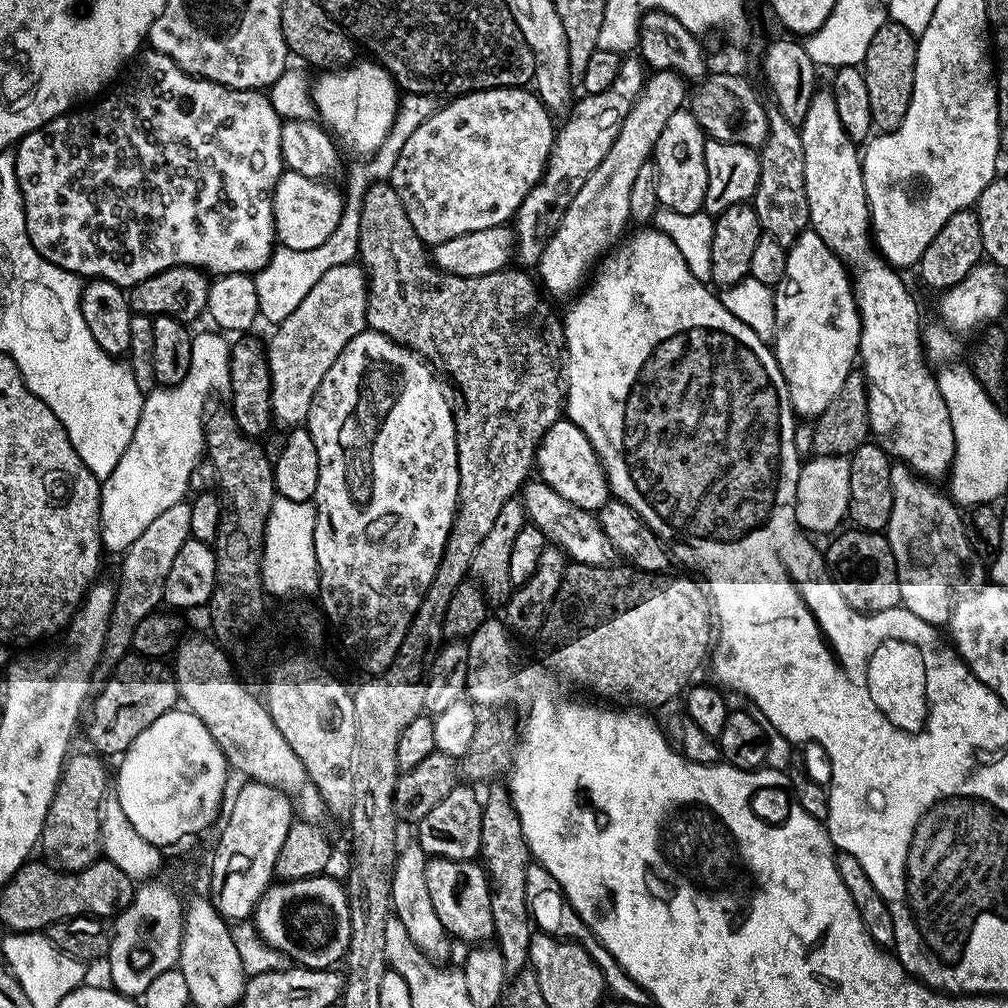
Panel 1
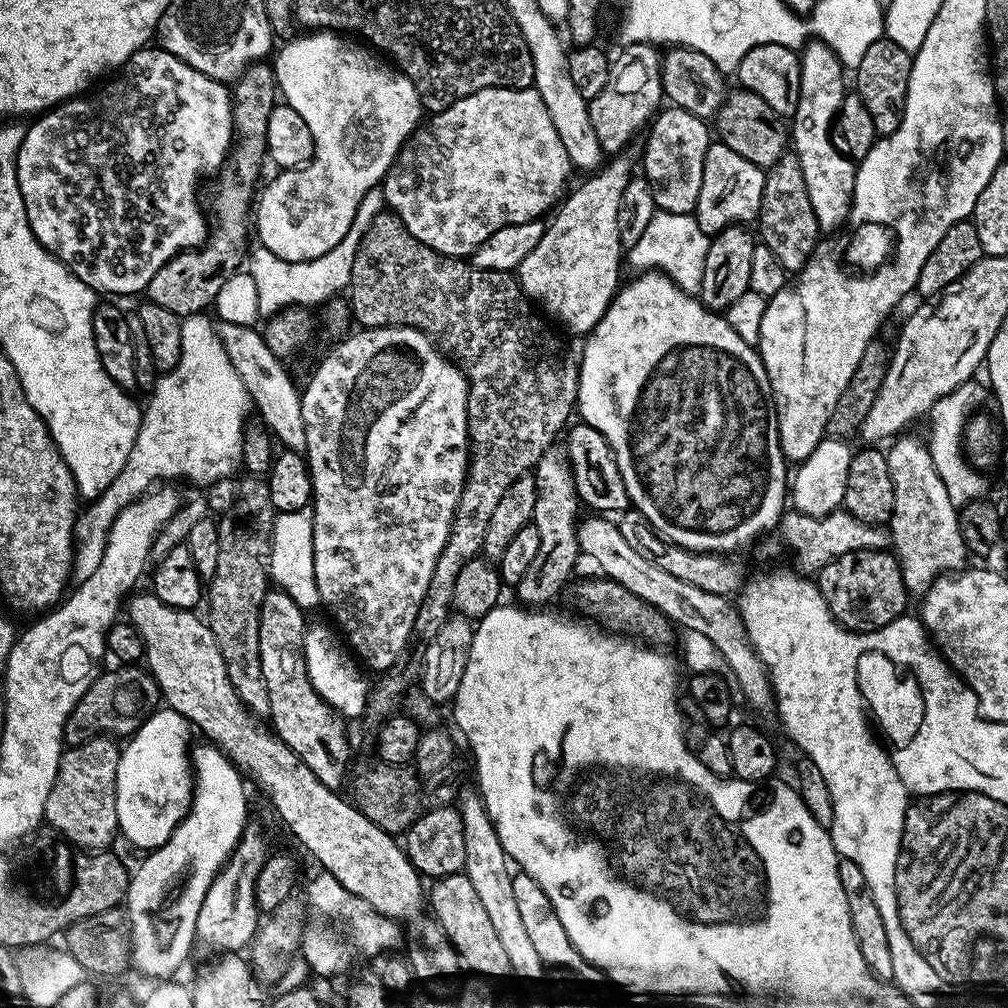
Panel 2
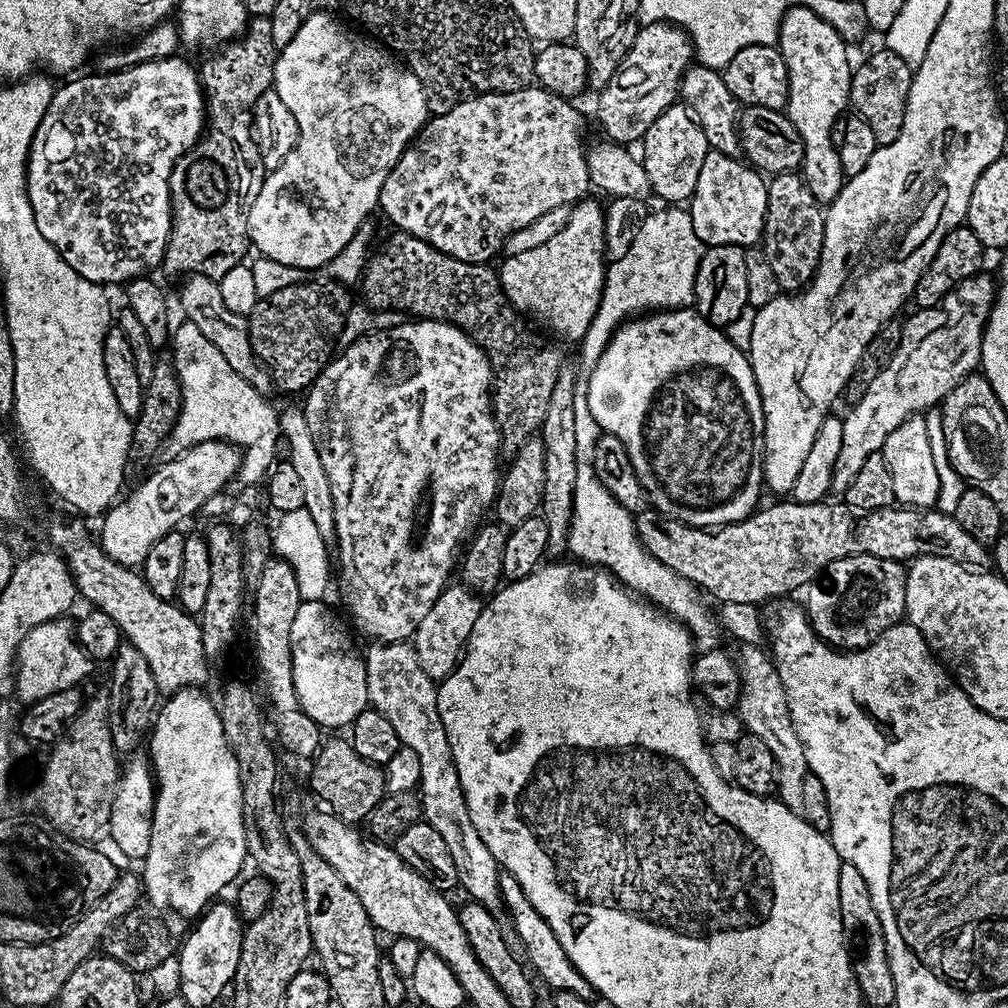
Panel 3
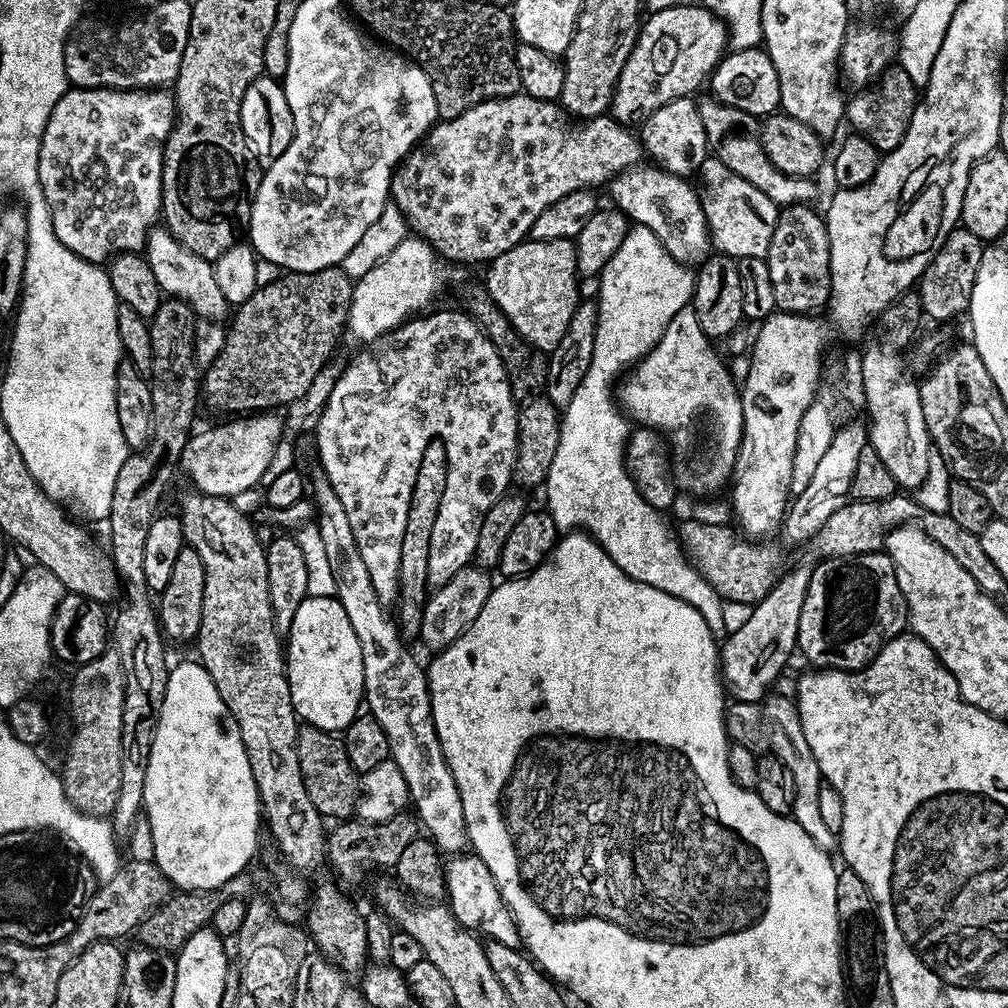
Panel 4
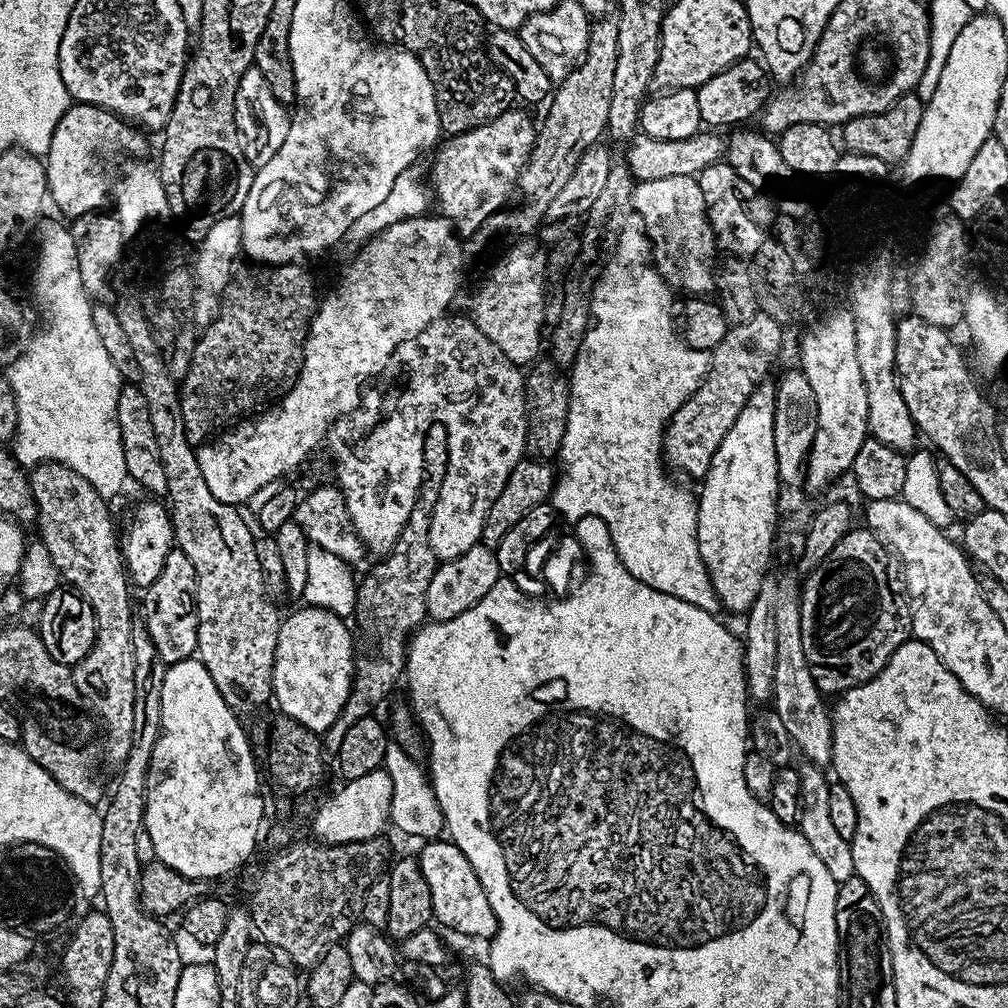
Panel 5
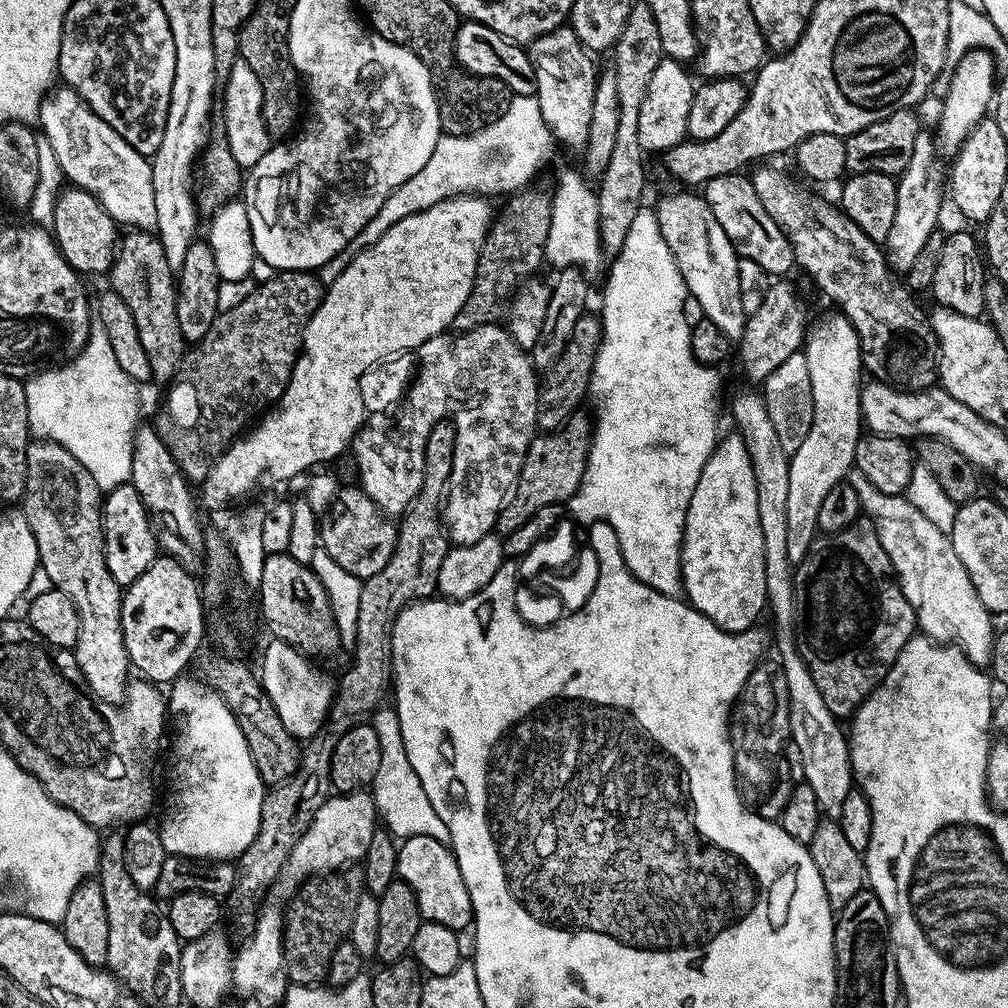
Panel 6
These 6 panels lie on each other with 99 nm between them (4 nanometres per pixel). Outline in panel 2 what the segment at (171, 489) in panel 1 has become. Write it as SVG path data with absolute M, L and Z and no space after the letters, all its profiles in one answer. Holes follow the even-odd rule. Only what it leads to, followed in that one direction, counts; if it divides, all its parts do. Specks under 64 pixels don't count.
M199 312L193 316L185 316L181 319L182 326L182 358L178 358L178 366L174 366L166 373L163 373L157 379L153 386L150 395L147 397L148 405L145 403L142 408L142 419L140 421L140 429L134 438L134 446L130 450L130 458L126 458L126 466L122 466L122 470L118 474L118 478L114 478L114 482L110 482L110 486L106 486L106 490L101 496L97 496L95 500L87 505L88 509L81 511L76 517L76 531L74 533L74 555L72 558L72 574L71 579L79 582L90 578L90 574L94 574L94 570L98 570L98 562L102 562L102 554L106 550L106 542L110 534L110 528L114 526L114 520L118 518L118 514L122 514L122 510L126 510L126 506L143 496L145 492L149 491L153 486L159 485L161 482L176 482L172 480L189 480L192 484L212 484L215 480L224 480L237 467L241 467L242 461L240 455L242 454L242 442L244 441L244 429L246 421L250 414L250 401L248 399L248 391L246 386L242 386L242 378L238 378L238 370L234 370L234 366L230 362L230 358L226 354L226 346L222 346L220 341L220 333L217 325L211 324L207 320L207 315L204 312Z

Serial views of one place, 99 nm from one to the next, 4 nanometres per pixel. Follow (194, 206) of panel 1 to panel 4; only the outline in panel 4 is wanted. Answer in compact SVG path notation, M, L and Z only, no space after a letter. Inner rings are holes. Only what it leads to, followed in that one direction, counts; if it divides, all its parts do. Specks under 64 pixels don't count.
M69 87L62 98L58 98L58 102L52 108L50 118L46 122L46 130L40 139L40 153L38 154L38 178L42 186L42 194L46 198L46 206L50 206L50 218L54 222L54 234L58 234L58 242L62 242L62 246L66 246L70 250L74 250L74 254L78 254L78 258L89 260L92 264L103 265L105 261L113 256L119 256L122 252L139 253L141 249L147 245L148 233L152 231L154 225L161 219L162 209L160 207L160 199L162 198L162 166L164 165L164 141L172 132L172 127L176 124L176 102L173 93L168 90L145 90L142 88L77 88Z

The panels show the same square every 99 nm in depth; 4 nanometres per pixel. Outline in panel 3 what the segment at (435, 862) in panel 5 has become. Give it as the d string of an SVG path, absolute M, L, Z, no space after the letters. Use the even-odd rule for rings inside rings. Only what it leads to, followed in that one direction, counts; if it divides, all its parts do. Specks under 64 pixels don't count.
M505 875L500 881L500 898L503 907L508 907L508 912L512 915L512 924L516 927L516 932L520 935L520 940L524 943L524 952L528 955L527 963L532 963L531 971L537 977L541 976L543 983L547 985L553 993L569 992L570 994L578 994L578 998L591 1001L594 993L590 982L586 982L586 978L582 978L582 974L572 965L570 958L566 958L566 952L562 950L562 946L554 934L550 930L550 926L538 914L530 902L526 898L524 891L513 876Z

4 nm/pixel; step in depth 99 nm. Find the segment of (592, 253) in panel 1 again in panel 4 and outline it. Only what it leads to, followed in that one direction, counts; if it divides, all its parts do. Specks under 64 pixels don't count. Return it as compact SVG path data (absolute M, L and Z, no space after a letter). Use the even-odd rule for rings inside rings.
M530 238L499 255L488 268L484 287L511 322L517 337L535 350L551 354L562 340L580 301L575 243L568 239L542 242Z

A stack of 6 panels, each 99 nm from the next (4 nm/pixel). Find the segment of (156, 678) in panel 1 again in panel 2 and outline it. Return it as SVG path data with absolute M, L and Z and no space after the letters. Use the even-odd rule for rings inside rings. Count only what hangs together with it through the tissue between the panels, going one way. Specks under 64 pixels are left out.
M120 666L116 673L101 671L100 677L90 686L90 690L86 690L86 694L82 694L82 698L74 706L70 718L66 718L65 741L74 745L101 734L111 734L116 738L131 737L152 715L160 699L156 679L143 667Z

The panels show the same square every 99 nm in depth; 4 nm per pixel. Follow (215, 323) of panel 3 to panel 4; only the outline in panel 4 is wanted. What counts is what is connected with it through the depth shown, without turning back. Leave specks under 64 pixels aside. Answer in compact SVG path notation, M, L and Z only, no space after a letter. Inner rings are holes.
M156 226L148 233L146 259L150 270L154 270L154 278L158 278L161 293L186 302L195 310L201 321L220 322L223 321L224 315L226 315L225 317L229 315L230 305L226 294L222 294L222 289L218 287L213 261L198 258L198 254L186 250L186 246L182 246L182 242L178 242L170 235L167 227Z

